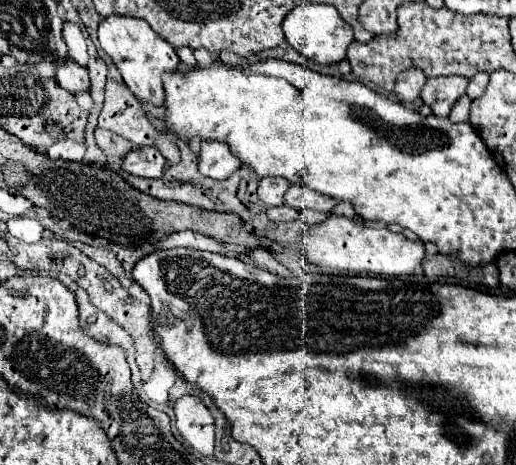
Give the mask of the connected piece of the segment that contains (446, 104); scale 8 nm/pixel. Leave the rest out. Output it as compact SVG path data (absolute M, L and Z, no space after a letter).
M440 76L440 78L428 78L422 88L422 102L430 106L432 114L446 118L456 104L456 100L466 94L468 80L462 76Z

